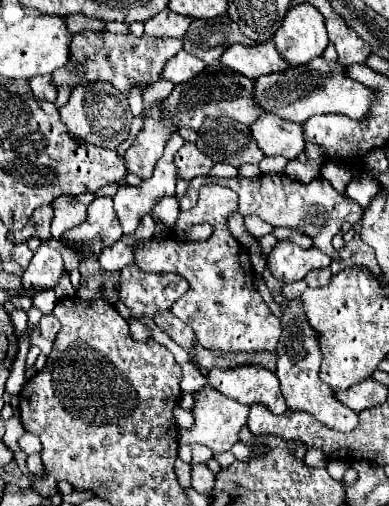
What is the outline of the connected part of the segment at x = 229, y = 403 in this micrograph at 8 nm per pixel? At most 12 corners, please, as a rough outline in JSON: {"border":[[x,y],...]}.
{"border":[[213,386],[193,394],[195,428],[179,444],[205,444],[213,456],[231,450],[249,406]]}

